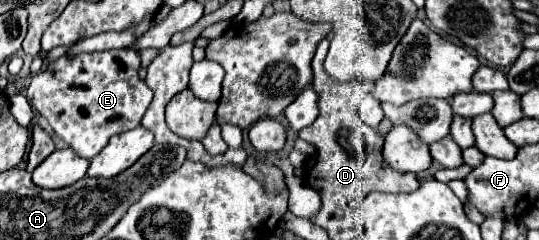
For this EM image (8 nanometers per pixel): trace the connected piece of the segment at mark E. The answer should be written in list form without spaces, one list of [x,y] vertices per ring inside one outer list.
[[[133,48],[75,56],[65,54],[31,76],[27,98],[35,112],[47,118],[61,140],[65,140],[79,156],[91,160],[107,146],[111,136],[141,124],[141,118],[153,100],[153,92],[139,78],[139,68],[141,58]]]

